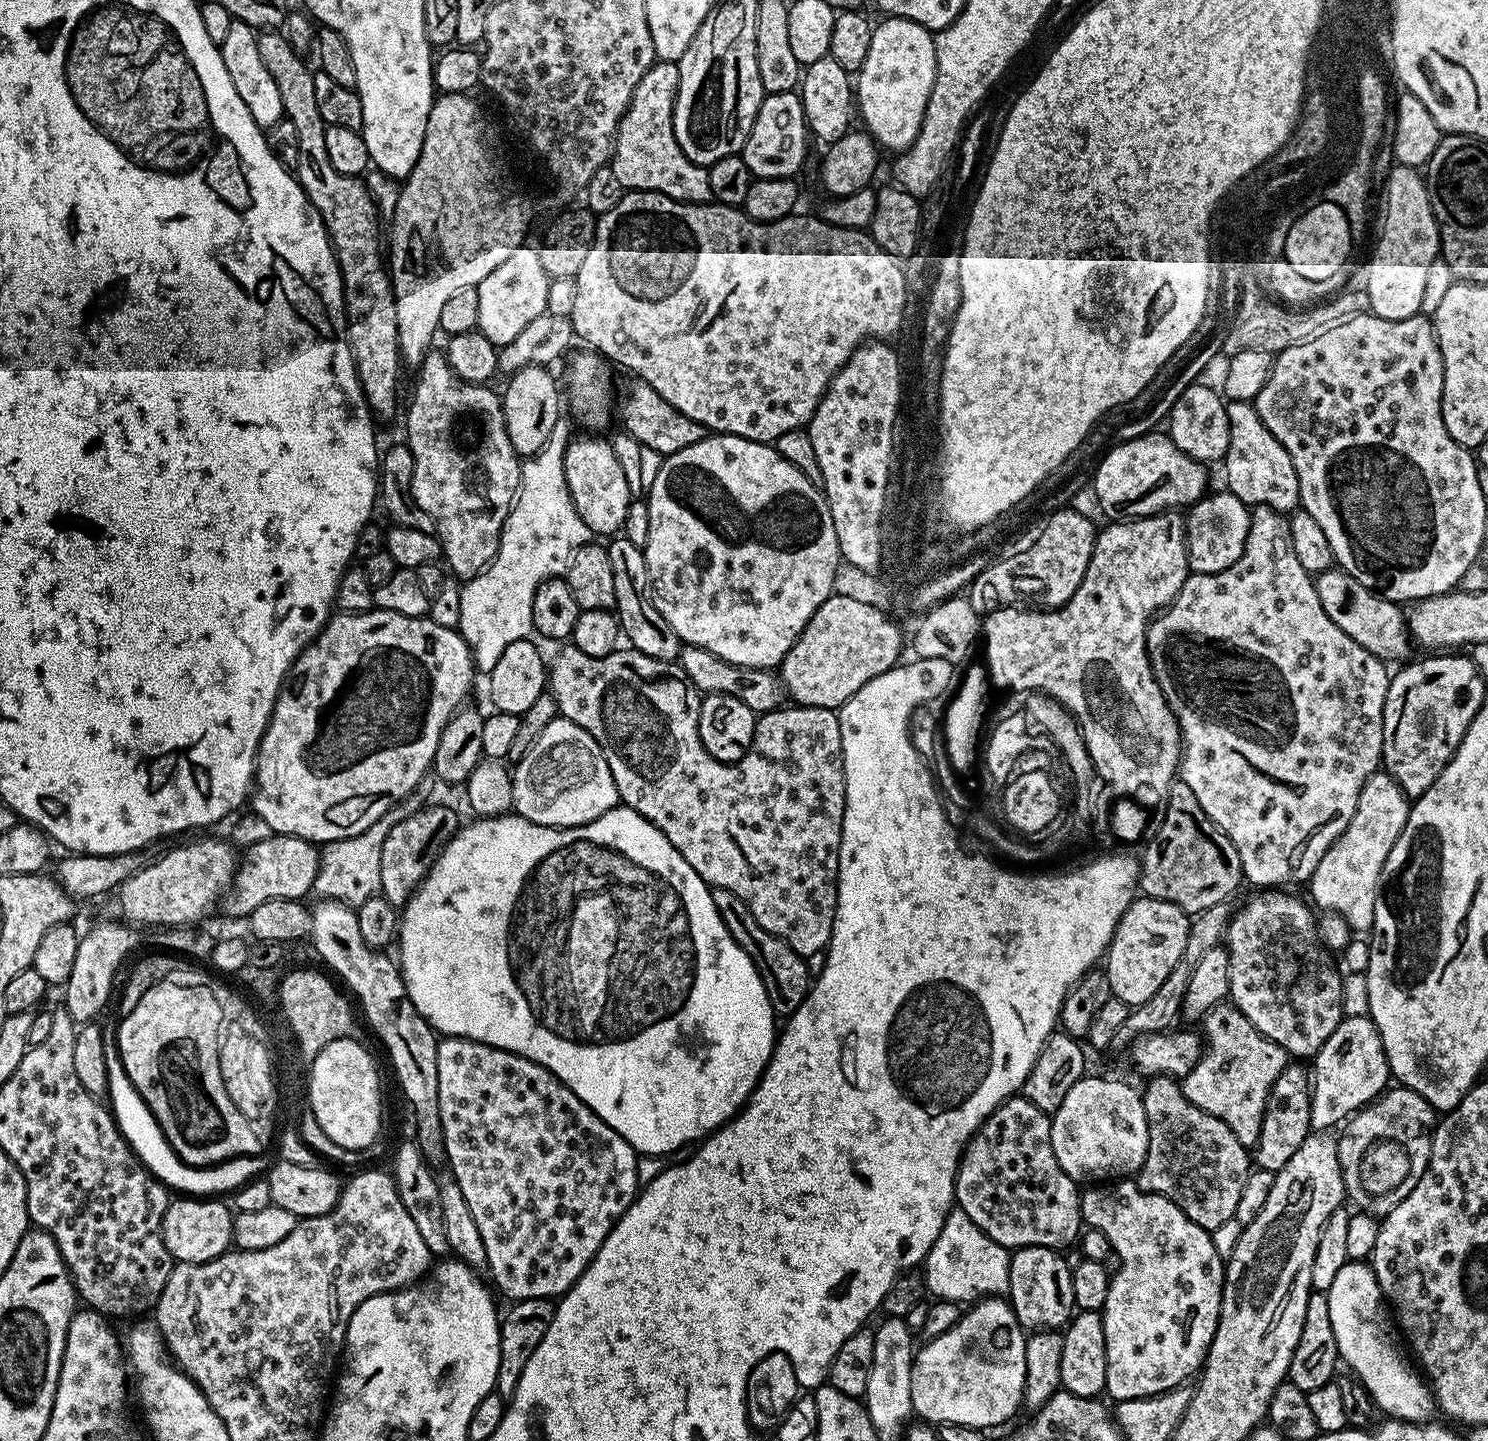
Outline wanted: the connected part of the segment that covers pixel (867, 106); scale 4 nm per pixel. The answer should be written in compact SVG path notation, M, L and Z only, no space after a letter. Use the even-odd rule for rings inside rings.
M884 18L881 24L877 23L873 27L866 58L860 71L854 76L854 104L858 109L859 119L860 116L864 119L863 127L881 149L889 148L892 154L899 154L911 146L922 126L922 118L934 90L935 77L936 45L933 33L918 22L899 18Z

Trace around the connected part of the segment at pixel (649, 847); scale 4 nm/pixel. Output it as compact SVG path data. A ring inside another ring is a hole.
M623 806L611 808L597 820L592 820L589 824L583 824L577 828L547 828L515 814L485 816L473 819L473 821L473 824L465 823L460 831L453 836L451 842L442 849L439 858L433 862L432 869L424 875L420 885L409 896L407 904L404 905L398 916L398 945L400 944L398 967L404 974L404 985L408 991L408 997L410 1002L414 1002L418 1014L422 1014L422 1018L441 1037L461 1036L464 1040L473 1040L479 1044L501 1048L507 1052L524 1056L527 1060L532 1060L546 1070L550 1070L582 1103L590 1106L590 1110L594 1110L594 1114L598 1114L598 1118L602 1118L602 1122L606 1122L606 1126L610 1126L631 1148L635 1148L637 1153L646 1156L667 1157L679 1150L684 1144L695 1145L697 1142L703 1141L711 1136L717 1128L727 1124L748 1103L749 1096L759 1084L760 1075L764 1073L764 1067L768 1065L768 1059L772 1057L772 1049L778 1031L774 1026L775 1018L770 1006L770 998L766 994L766 986L762 986L762 978L758 974L750 954L746 954L746 950L742 950L742 946L738 946L738 942L734 942L730 930L726 930L726 926L714 906L712 888L704 883L704 879L696 873L694 866L690 866L690 862L686 862L686 858L682 858L682 854L678 854L678 850L674 850L674 846L668 841L666 834L662 834L662 830L654 827L645 816L638 814L633 808Z

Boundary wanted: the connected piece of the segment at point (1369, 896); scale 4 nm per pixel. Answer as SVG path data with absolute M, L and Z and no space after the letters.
M1377 770L1362 788L1358 796L1358 810L1350 818L1343 834L1322 854L1322 862L1314 870L1310 887L1311 903L1328 914L1339 914L1353 933L1367 933L1374 922L1374 902L1380 889L1380 875L1394 842L1402 834L1408 821L1409 797L1394 782L1394 778L1383 770Z

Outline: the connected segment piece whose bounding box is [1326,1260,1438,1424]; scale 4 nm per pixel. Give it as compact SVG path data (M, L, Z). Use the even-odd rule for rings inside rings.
M1349 1260L1342 1270L1338 1270L1338 1278L1330 1282L1326 1295L1330 1302L1330 1326L1334 1326L1334 1338L1340 1351L1339 1359L1348 1363L1347 1371L1369 1392L1379 1411L1385 1417L1407 1420L1410 1424L1431 1421L1435 1417L1432 1415L1438 1412L1436 1397L1422 1379L1409 1353L1400 1349L1401 1341L1389 1305L1385 1301L1384 1291L1378 1286L1371 1263Z

